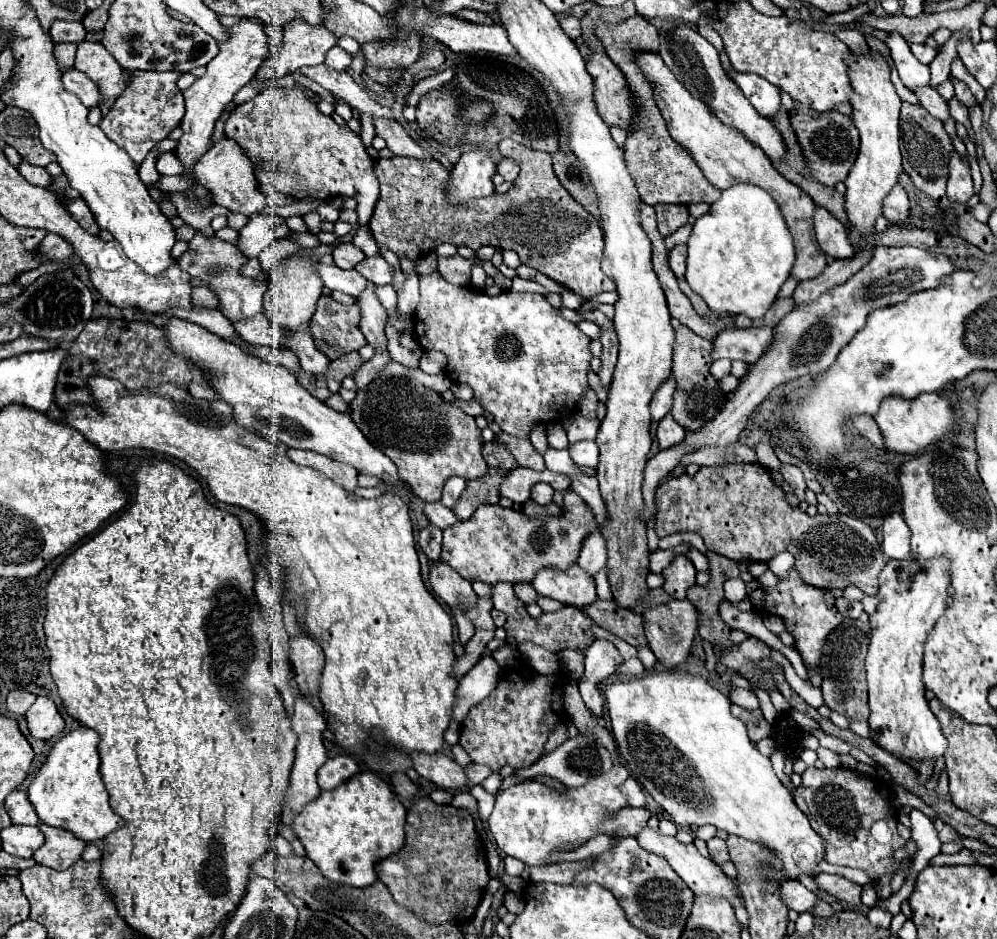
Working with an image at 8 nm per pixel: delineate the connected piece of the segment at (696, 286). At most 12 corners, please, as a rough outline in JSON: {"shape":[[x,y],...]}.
{"shape":[[759,186],[723,190],[685,280],[717,314],[763,318],[795,262]]}

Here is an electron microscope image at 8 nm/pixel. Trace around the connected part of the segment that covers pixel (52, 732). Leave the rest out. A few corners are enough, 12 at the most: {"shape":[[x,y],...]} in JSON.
{"shape":[[39,696],[27,710],[33,738],[49,740],[65,722],[53,700]]}

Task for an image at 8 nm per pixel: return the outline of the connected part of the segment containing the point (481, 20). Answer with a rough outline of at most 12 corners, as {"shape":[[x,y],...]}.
{"shape":[[461,10],[457,16],[473,24],[493,24],[487,14]]}

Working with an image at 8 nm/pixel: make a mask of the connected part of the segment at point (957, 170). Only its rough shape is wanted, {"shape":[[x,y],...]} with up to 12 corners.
{"shape":[[951,152],[947,196],[965,204],[973,194],[969,166]]}

